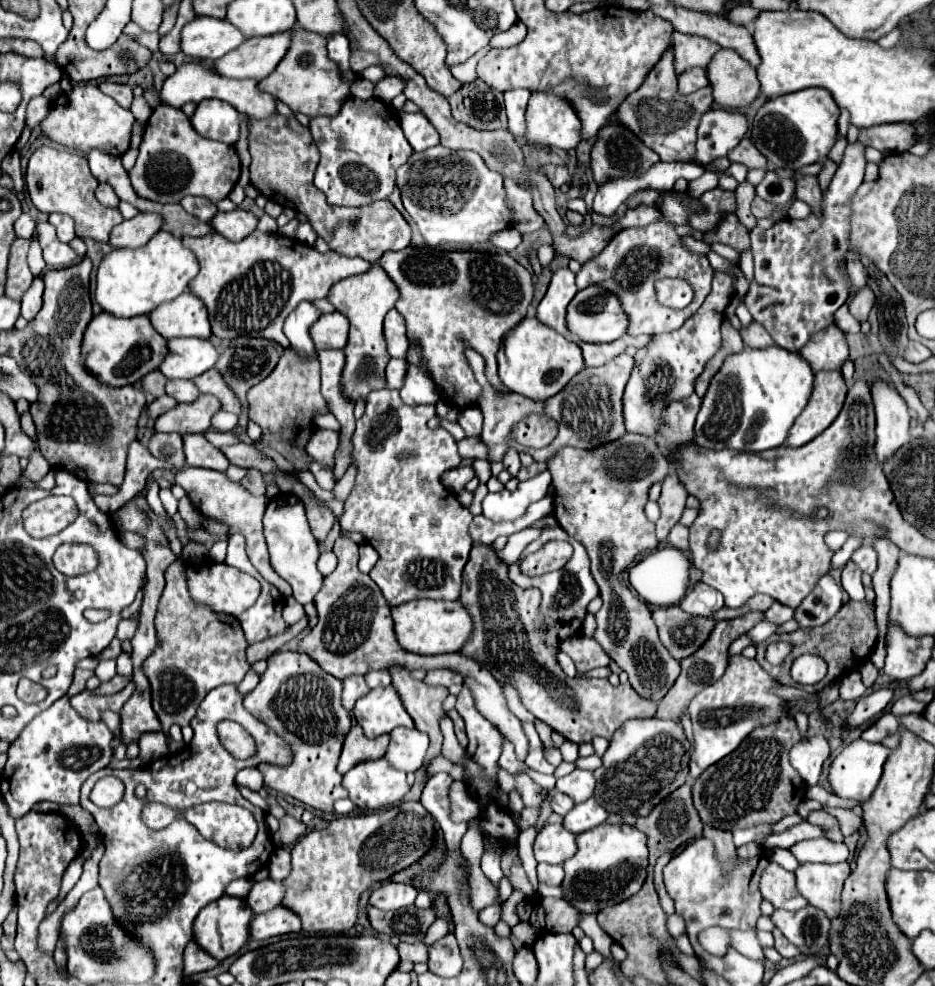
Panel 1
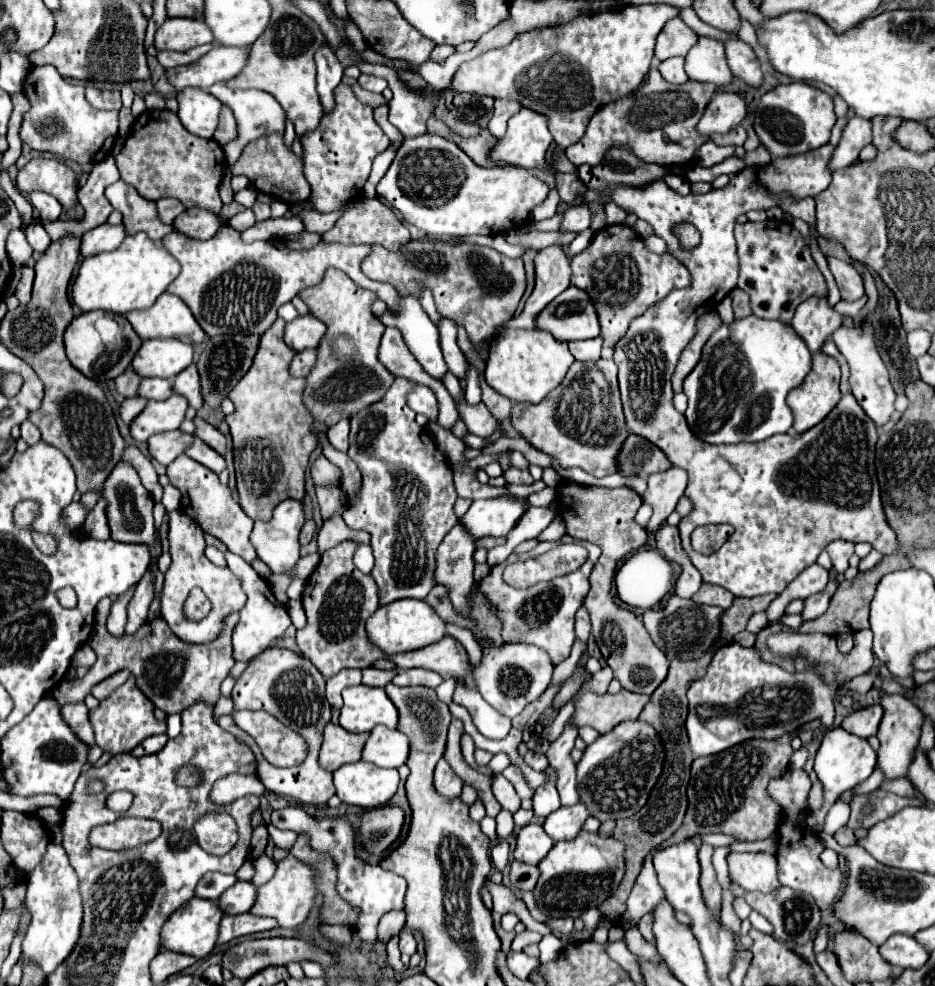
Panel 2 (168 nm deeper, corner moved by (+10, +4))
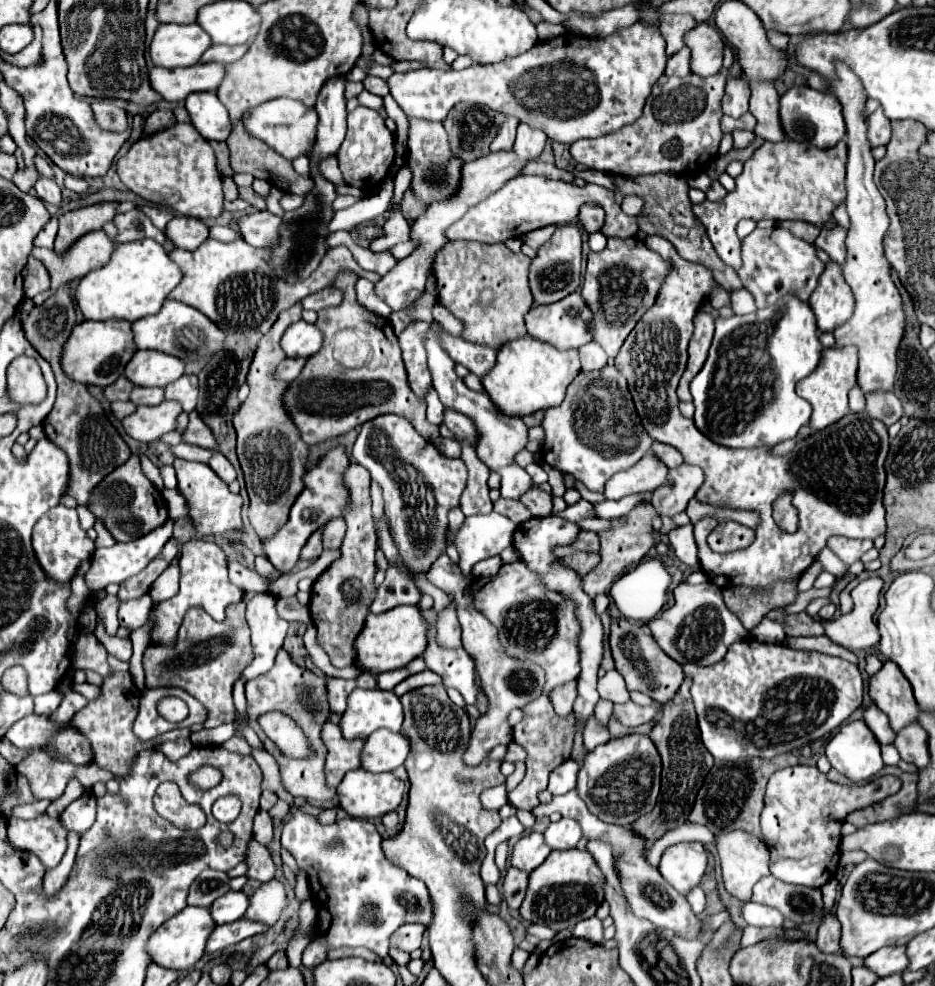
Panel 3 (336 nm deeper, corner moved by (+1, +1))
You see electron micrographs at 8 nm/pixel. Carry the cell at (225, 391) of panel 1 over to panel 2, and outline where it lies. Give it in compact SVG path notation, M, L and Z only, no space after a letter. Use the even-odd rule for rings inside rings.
M191 364L183 372L177 374L173 382L173 390L189 400L189 406L201 408L203 406L203 394L201 394L201 380L197 374L197 366Z

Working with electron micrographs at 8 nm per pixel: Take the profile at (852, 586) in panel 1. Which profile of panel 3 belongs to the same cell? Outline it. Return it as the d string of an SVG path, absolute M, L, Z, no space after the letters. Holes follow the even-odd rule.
M830 537L826 547L838 555L840 561L844 561L846 565L852 565L854 561L858 561L868 549L872 549L872 541L870 539L848 539L848 537Z

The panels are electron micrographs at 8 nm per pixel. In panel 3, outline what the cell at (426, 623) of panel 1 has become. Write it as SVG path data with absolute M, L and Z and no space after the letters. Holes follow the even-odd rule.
M400 605L380 615L368 615L364 621L362 631L354 639L354 651L356 651L356 667L362 671L370 671L374 675L380 675L384 671L400 669L402 665L410 663L414 657L420 657L426 649L426 621L422 619L416 605Z

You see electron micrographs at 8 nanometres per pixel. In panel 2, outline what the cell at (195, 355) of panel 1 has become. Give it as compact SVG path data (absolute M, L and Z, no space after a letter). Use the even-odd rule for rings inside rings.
M151 338L145 340L133 358L133 370L147 376L175 378L193 362L193 346L179 338Z

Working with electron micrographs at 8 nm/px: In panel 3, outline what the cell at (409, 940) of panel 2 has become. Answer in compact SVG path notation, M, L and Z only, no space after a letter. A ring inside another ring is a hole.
M420 923L402 925L402 927L400 927L398 931L394 931L394 935L390 937L390 945L396 947L396 949L400 949L400 951L412 953L414 949L420 947L424 931L426 931L426 927L422 927Z

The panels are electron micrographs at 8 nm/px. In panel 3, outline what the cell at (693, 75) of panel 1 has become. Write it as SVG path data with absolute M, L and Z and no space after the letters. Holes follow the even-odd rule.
M682 47L678 53L674 53L670 59L668 59L668 65L666 65L666 75L672 77L686 77L690 75L690 49L688 47Z

